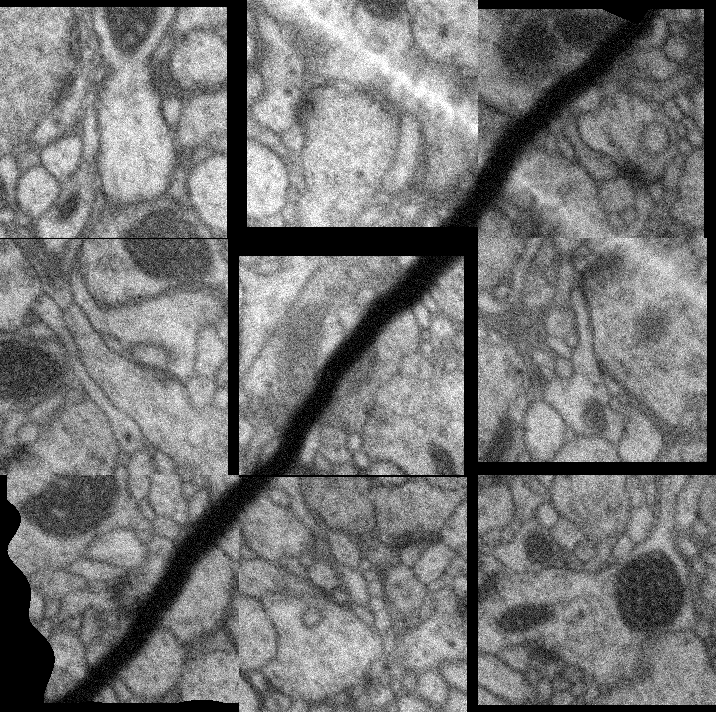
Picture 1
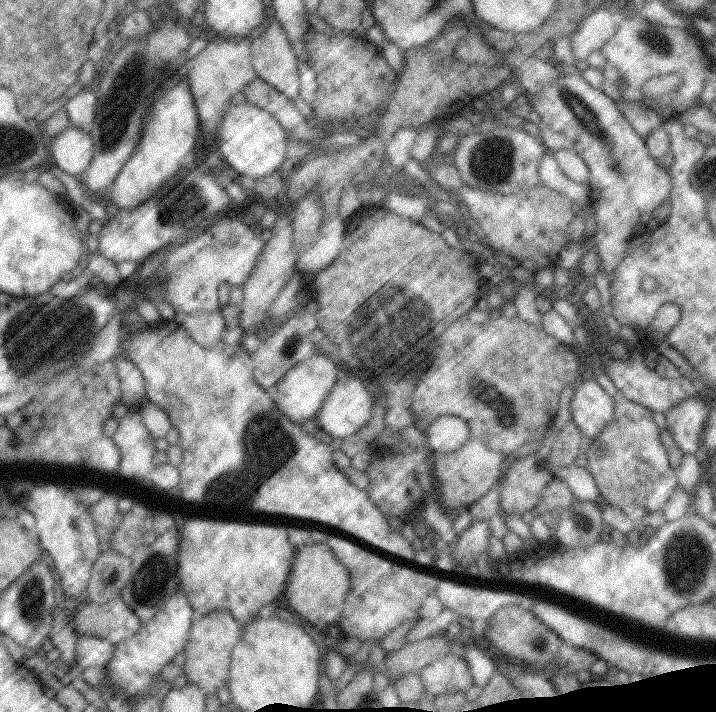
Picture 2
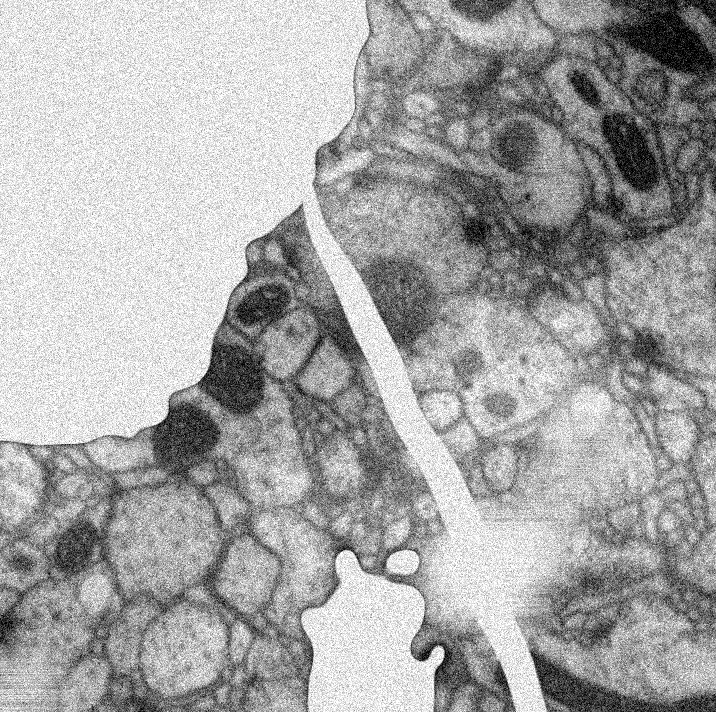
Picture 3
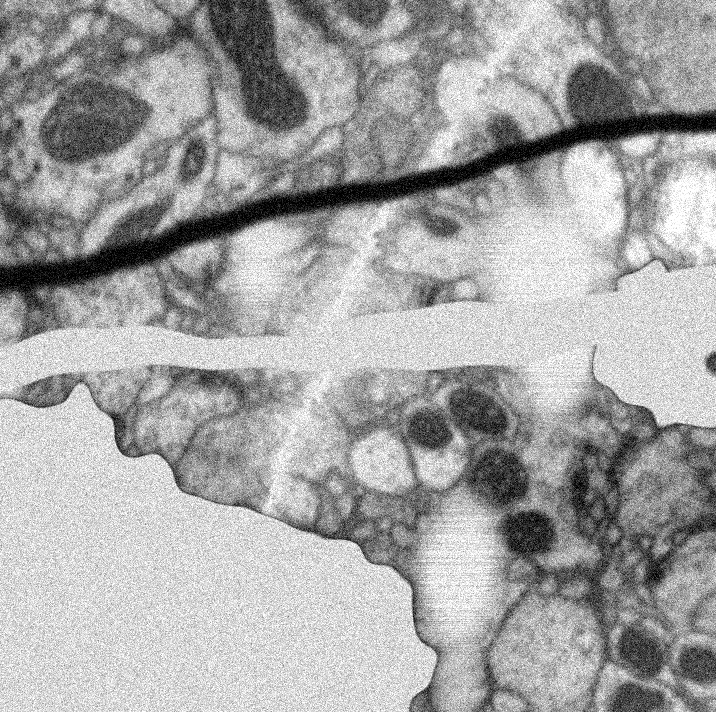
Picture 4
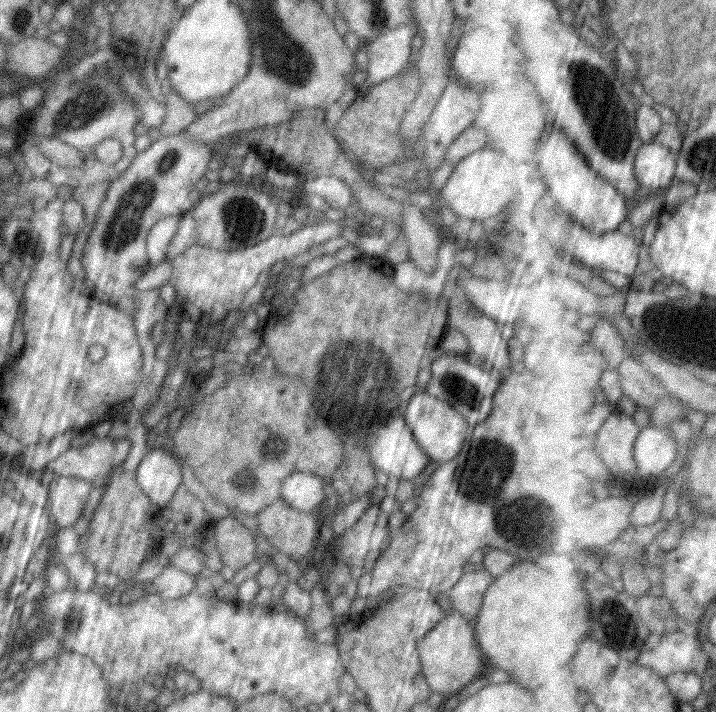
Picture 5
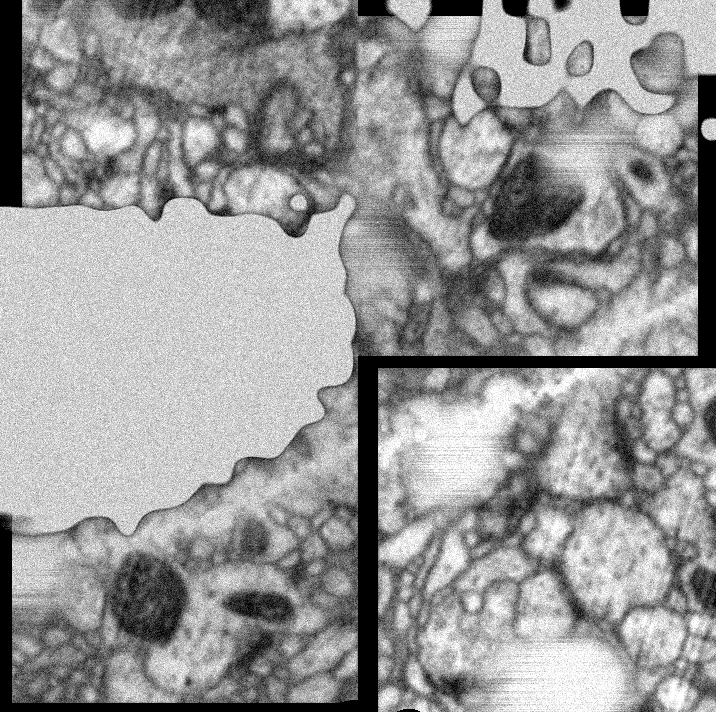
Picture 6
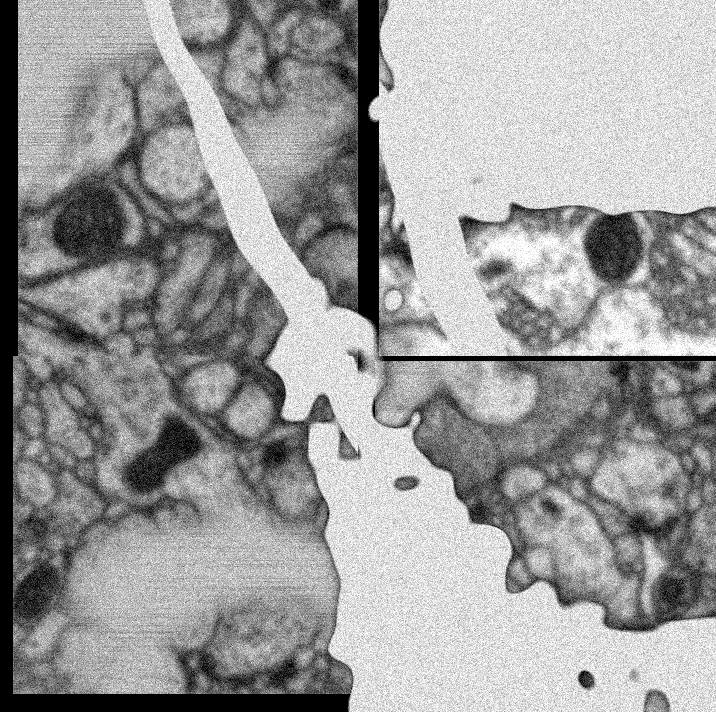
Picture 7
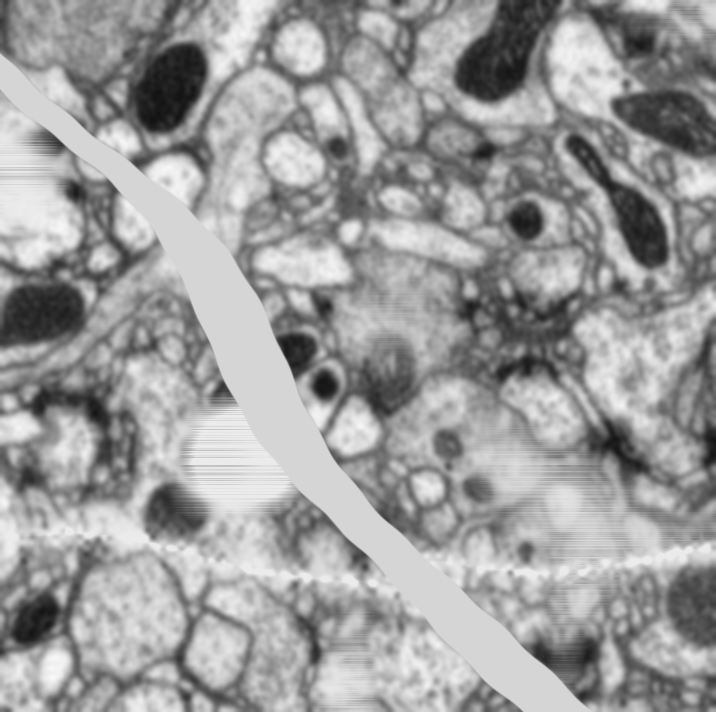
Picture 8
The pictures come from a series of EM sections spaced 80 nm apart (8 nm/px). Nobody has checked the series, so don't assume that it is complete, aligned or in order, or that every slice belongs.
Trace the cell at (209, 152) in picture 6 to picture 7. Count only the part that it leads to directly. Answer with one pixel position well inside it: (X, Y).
(516, 481)

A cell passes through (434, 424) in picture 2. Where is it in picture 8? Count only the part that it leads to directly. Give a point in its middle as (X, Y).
(427, 488)

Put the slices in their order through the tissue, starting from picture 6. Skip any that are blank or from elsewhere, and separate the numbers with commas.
6, 1, 7, 2, 5, 3, 8, 4

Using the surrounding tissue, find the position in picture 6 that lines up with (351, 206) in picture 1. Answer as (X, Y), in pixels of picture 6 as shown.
(385, 182)

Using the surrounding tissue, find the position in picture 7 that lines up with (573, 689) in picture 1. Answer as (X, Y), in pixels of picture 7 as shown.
(538, 337)

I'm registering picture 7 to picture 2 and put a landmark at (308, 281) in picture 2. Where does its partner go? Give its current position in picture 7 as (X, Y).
(227, 307)

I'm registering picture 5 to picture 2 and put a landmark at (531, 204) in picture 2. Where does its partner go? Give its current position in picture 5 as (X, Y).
(209, 264)

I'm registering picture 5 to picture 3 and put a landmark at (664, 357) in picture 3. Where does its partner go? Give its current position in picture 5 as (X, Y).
(85, 426)

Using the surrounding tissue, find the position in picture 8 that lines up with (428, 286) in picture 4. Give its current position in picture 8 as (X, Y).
(334, 301)

